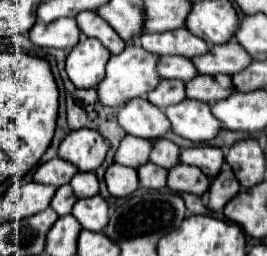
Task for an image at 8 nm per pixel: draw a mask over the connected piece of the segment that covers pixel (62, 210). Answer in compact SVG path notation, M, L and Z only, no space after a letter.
M63 185L57 189L57 193L51 201L51 207L57 211L57 215L67 215L67 213L71 213L75 201L77 201L77 197L75 197L73 189L69 185Z

